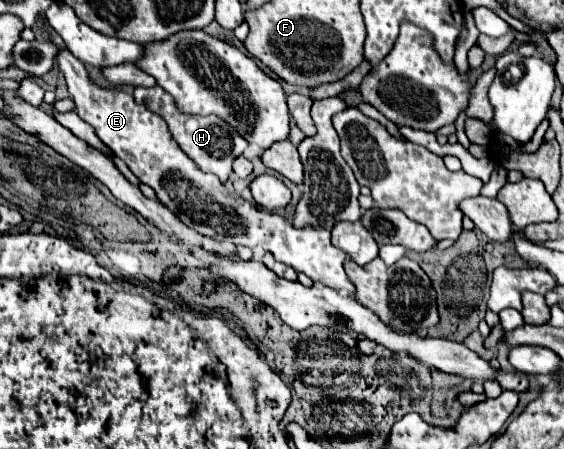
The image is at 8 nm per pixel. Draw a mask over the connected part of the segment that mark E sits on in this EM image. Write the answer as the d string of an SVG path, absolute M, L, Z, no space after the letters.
M58 47L56 63L64 73L70 97L76 103L76 113L94 127L96 135L112 149L116 157L120 157L130 167L130 171L144 185L150 185L156 191L160 203L166 205L184 225L200 235L230 235L238 237L238 245L246 245L250 249L262 247L264 251L270 251L278 261L306 273L310 279L352 295L352 285L342 267L346 253L330 243L330 231L316 231L310 227L294 229L292 223L284 217L272 215L270 211L244 201L236 193L228 193L216 175L202 173L188 159L188 155L180 151L166 123L144 105L134 103L130 93L118 89L108 91L94 85L88 79L84 65L68 49Z

